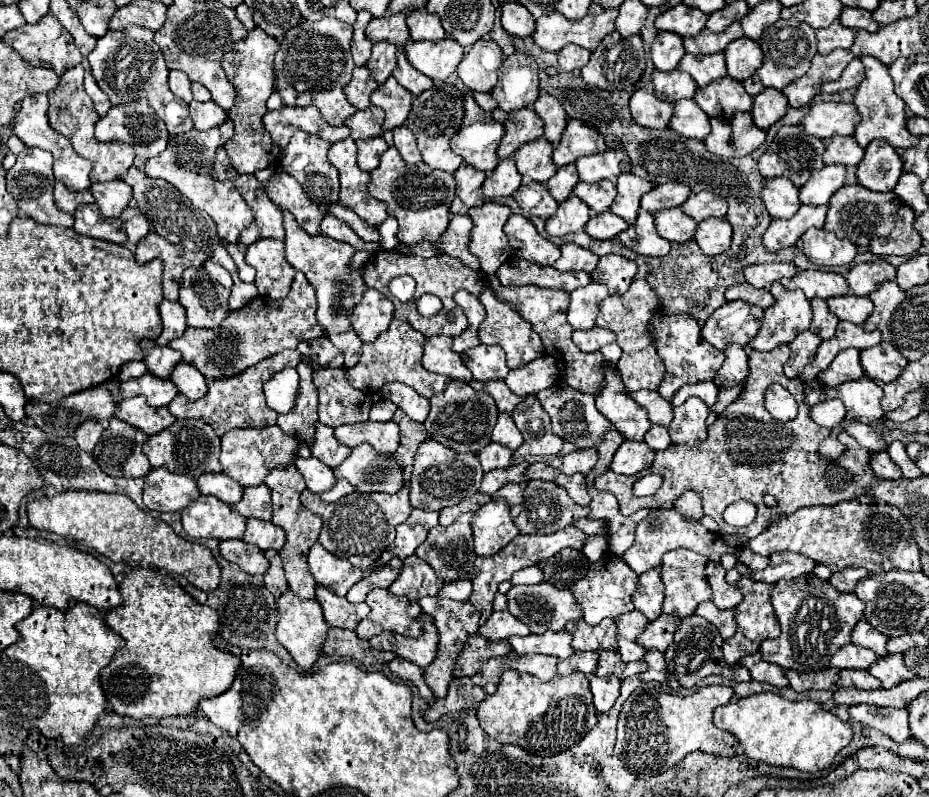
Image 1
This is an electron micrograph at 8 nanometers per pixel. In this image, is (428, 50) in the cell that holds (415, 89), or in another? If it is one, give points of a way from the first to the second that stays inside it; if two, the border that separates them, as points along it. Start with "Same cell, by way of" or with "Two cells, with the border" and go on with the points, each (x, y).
Two cells, with the border (403, 47), (408, 61), (420, 73), (433, 79), (435, 84)

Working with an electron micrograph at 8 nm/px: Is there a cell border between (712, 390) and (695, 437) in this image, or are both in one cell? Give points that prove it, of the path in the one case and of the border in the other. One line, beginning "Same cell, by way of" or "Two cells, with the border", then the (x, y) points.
Two cells, with the border (673, 408), (682, 405), (690, 397), (702, 399), (709, 408)

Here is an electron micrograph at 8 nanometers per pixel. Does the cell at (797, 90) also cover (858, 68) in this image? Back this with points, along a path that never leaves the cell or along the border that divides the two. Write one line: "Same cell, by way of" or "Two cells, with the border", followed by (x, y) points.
Two cells, with the border (821, 91), (824, 83), (837, 81), (855, 57)

